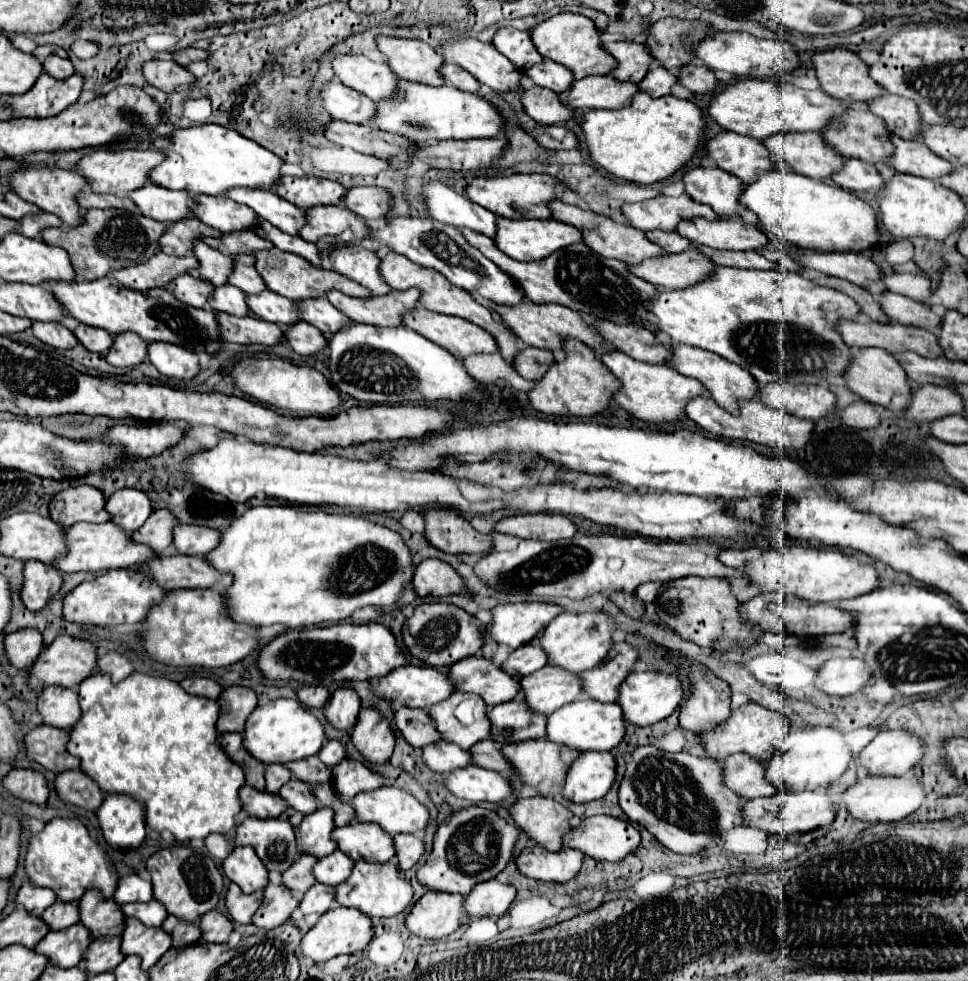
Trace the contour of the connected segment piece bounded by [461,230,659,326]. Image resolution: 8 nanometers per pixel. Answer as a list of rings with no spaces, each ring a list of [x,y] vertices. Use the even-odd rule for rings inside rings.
[[[465,230],[461,232],[469,240],[469,244],[477,246],[489,260],[497,262],[503,272],[507,272],[513,280],[517,280],[525,296],[535,304],[561,304],[585,316],[595,316],[599,320],[639,326],[641,322],[639,312],[647,308],[647,304],[655,298],[659,290],[659,286],[649,284],[637,278],[635,274],[631,274],[629,268],[623,266],[623,262],[603,258],[585,244],[573,244],[573,246],[561,248],[545,260],[519,262],[507,256],[505,252],[501,252],[495,246],[495,242],[489,240],[487,236],[481,236],[479,232],[465,232]],[[623,278],[625,278],[625,288],[621,288]]]

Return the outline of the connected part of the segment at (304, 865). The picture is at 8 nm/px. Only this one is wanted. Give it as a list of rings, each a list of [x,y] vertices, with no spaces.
[[[303,854],[299,856],[293,866],[289,866],[283,874],[281,874],[281,884],[285,888],[289,888],[291,892],[295,892],[295,896],[303,896],[313,884],[313,874],[311,874],[311,868],[313,864],[317,862],[317,858],[309,856],[309,854]]]

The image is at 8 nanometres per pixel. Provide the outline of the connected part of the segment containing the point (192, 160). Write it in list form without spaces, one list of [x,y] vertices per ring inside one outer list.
[[[215,124],[175,130],[165,152],[167,158],[151,172],[151,182],[169,190],[187,190],[191,194],[209,196],[223,196],[233,188],[273,190],[281,180],[281,166],[285,164],[283,158],[257,142]]]

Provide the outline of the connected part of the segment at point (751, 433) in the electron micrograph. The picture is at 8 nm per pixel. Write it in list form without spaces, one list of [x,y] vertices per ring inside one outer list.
[[[697,398],[691,400],[687,406],[687,414],[693,422],[697,422],[701,428],[707,432],[719,436],[719,438],[729,438],[729,440],[749,440],[765,446],[781,446],[781,448],[805,448],[811,442],[811,434],[815,428],[813,420],[803,420],[797,416],[791,416],[787,412],[781,412],[777,408],[765,406],[759,400],[751,402],[741,402],[741,414],[733,416],[721,406],[717,406],[711,398]]]

